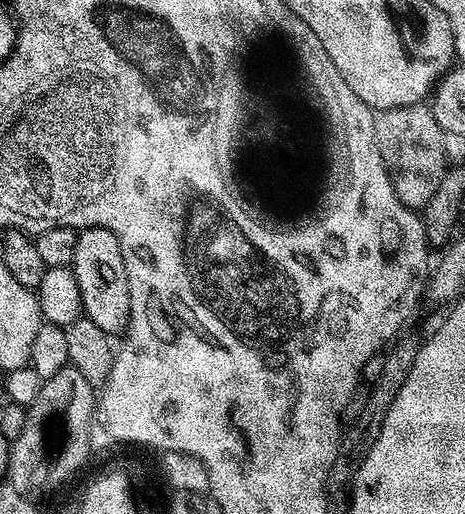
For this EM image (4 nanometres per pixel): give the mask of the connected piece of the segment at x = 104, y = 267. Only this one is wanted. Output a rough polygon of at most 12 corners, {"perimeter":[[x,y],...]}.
{"perimeter":[[79,233],[70,263],[83,312],[122,334],[131,318],[121,243]]}

